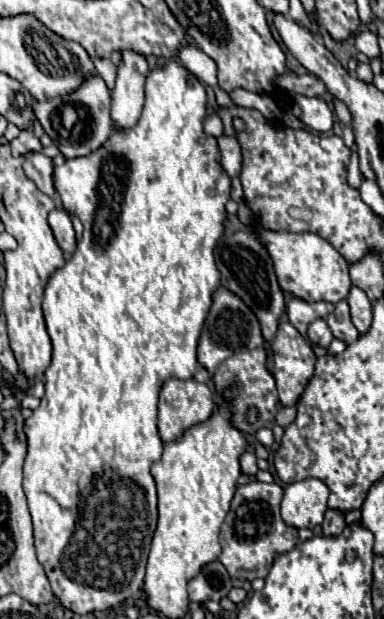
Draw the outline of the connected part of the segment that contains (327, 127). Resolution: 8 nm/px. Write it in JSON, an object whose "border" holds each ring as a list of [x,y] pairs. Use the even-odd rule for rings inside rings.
{"border":[[[301,95],[301,97],[293,97],[291,101],[293,101],[293,105],[291,105],[293,115],[297,119],[301,119],[307,127],[311,127],[315,131],[321,131],[321,133],[331,131],[333,113],[323,99]]]}

